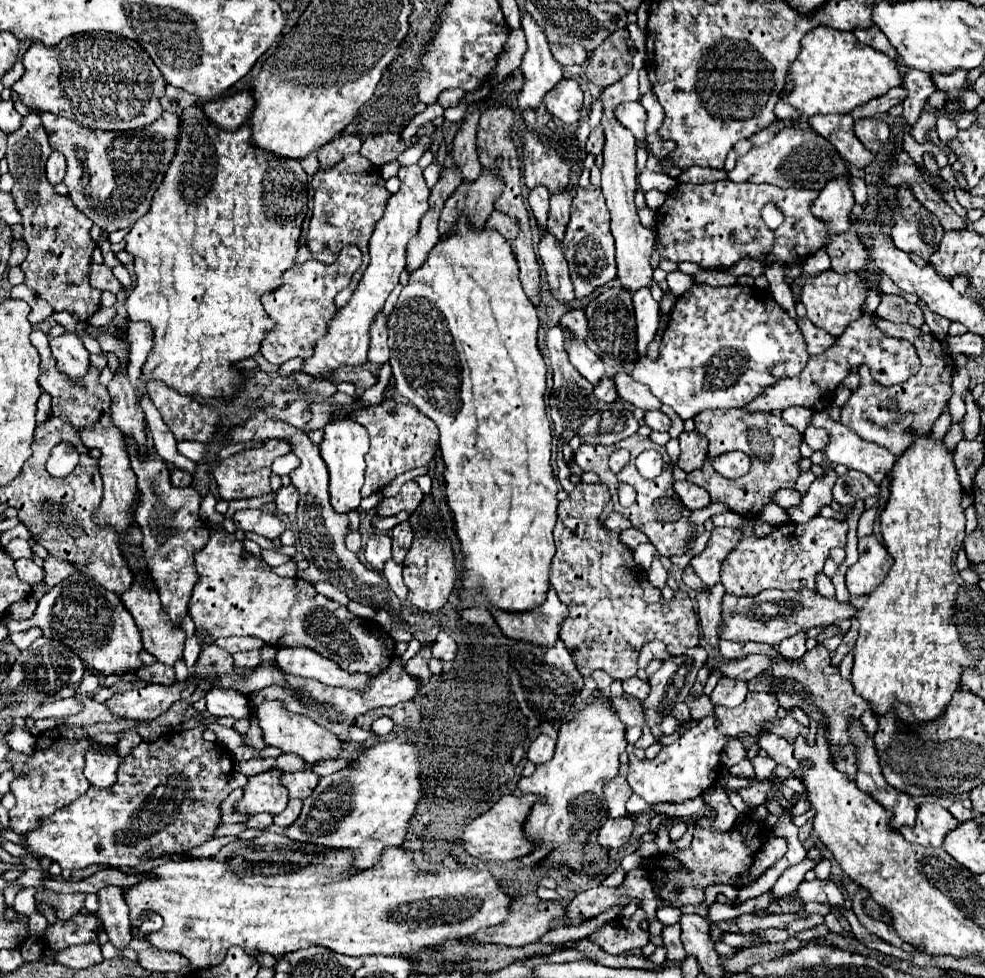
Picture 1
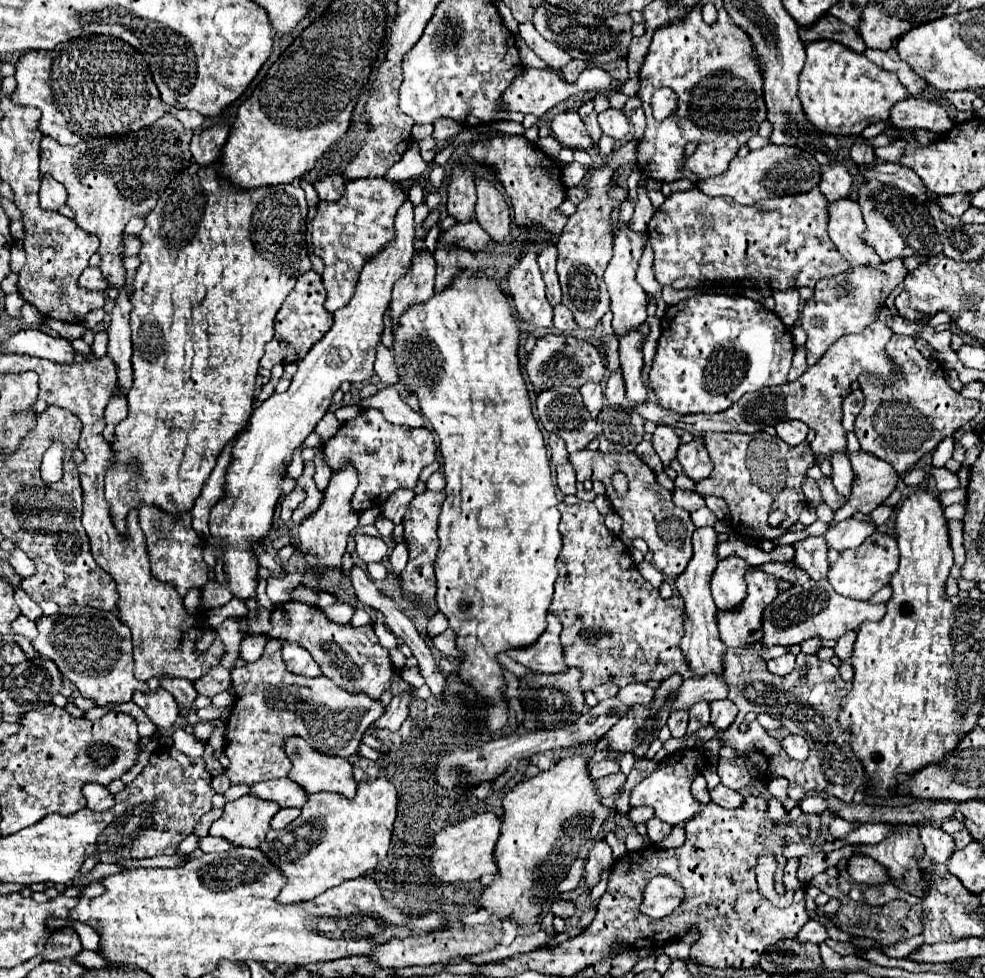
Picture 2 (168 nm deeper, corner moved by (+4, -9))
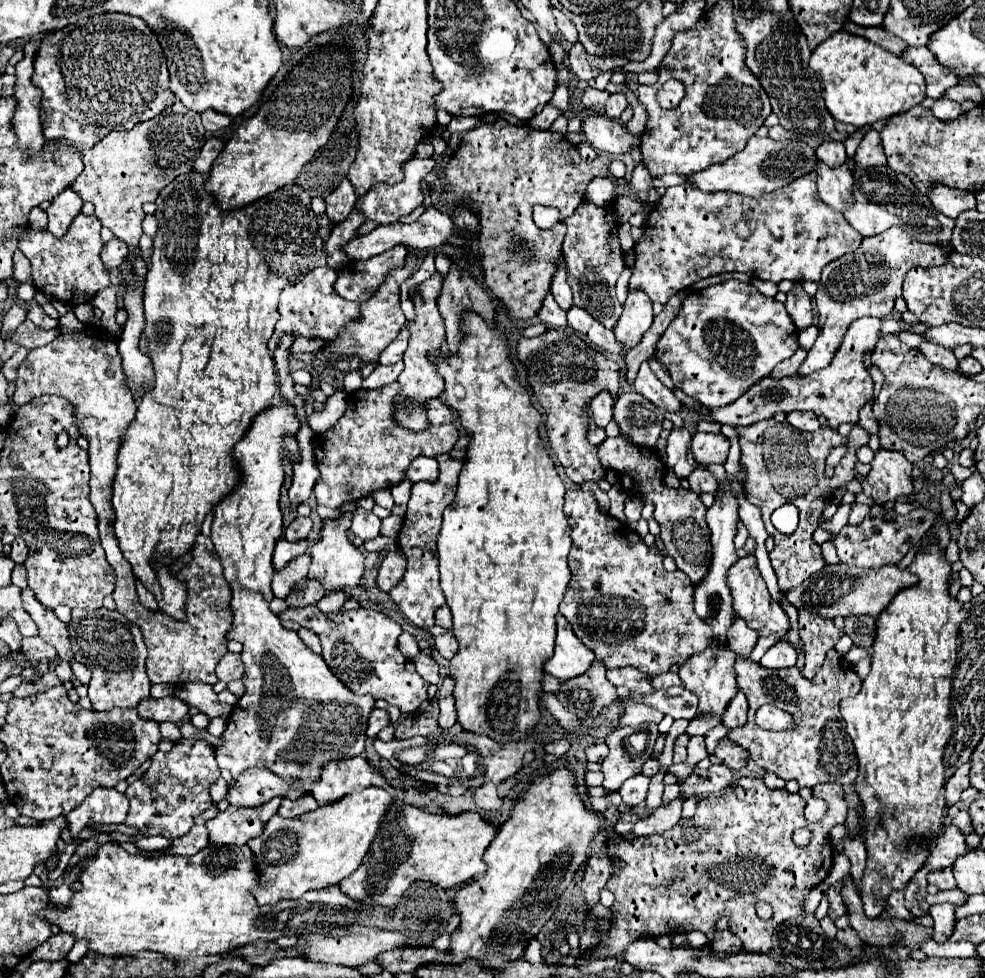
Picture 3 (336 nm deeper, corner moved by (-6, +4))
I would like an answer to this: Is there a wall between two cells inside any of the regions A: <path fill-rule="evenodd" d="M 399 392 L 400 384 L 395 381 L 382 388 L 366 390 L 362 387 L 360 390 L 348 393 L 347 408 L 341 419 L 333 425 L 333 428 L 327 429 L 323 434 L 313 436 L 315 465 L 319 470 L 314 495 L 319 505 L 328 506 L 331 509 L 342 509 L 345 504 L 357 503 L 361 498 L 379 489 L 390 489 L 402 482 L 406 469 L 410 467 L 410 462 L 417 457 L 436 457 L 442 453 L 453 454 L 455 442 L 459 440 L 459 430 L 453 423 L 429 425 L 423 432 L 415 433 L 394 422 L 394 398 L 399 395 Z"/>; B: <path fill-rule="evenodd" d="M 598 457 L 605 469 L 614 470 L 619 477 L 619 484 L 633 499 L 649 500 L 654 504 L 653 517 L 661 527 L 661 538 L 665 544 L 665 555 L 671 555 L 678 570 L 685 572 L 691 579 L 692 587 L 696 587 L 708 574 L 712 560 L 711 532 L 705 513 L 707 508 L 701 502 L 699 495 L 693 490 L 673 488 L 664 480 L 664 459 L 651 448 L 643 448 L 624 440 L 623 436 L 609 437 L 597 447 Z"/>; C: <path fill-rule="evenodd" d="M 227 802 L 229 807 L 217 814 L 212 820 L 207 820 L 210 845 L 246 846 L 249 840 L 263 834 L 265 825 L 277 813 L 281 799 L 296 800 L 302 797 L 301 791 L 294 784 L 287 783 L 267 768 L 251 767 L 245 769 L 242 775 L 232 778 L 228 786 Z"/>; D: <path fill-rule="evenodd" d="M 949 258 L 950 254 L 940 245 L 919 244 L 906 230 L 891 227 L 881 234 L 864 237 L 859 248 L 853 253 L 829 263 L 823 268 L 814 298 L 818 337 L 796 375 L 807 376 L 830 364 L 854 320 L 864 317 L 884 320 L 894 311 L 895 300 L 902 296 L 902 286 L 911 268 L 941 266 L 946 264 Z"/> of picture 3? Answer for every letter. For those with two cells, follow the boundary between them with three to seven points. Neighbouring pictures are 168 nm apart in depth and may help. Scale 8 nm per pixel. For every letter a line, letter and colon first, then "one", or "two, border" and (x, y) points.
A: one
B: one
C: two, border (281, 798), (279, 796), (272, 797), (255, 807), (229, 806)
D: one

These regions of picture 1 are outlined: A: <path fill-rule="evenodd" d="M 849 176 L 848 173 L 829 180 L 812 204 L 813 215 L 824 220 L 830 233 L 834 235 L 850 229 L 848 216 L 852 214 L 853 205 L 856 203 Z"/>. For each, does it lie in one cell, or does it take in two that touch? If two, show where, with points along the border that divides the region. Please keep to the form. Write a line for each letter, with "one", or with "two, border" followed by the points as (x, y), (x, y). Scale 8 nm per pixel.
A: one

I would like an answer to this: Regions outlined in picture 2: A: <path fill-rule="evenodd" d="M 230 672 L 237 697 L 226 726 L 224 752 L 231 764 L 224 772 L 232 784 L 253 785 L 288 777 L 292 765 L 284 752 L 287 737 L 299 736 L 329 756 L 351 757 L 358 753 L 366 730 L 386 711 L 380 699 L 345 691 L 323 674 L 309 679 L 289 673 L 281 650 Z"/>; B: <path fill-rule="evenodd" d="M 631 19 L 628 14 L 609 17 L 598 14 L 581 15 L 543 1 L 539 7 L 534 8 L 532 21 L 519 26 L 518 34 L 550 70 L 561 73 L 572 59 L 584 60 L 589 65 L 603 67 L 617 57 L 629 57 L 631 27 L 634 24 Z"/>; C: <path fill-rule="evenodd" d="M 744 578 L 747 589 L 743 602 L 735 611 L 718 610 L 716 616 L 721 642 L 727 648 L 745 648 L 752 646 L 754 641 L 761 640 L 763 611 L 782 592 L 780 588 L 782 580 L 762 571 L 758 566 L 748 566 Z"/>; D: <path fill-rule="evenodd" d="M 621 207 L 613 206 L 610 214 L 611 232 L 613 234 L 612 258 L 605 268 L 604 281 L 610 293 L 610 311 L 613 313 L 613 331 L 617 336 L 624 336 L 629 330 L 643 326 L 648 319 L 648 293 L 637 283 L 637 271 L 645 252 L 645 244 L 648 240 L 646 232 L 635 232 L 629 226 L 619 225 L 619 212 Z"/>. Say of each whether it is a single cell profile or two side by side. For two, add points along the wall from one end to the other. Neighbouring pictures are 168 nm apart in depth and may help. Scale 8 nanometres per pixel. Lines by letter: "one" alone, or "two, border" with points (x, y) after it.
A: one
B: two, border (532, 21), (533, 26), (545, 38), (561, 47), (572, 58)
C: one
D: one

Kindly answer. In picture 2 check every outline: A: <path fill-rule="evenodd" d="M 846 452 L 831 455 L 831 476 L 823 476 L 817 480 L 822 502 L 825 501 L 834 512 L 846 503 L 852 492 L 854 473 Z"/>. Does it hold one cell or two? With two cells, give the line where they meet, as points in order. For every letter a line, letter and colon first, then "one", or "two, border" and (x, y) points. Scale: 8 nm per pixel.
A: two, border (830, 477), (836, 491), (846, 500)

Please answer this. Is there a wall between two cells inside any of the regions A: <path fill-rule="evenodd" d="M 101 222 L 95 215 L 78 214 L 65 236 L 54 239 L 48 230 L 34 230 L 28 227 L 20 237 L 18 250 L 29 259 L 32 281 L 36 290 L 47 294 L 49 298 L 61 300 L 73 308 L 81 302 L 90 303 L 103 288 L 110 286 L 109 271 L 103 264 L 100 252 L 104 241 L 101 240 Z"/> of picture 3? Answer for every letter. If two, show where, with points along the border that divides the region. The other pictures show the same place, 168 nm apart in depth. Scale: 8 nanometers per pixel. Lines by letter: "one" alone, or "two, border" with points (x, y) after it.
A: one

